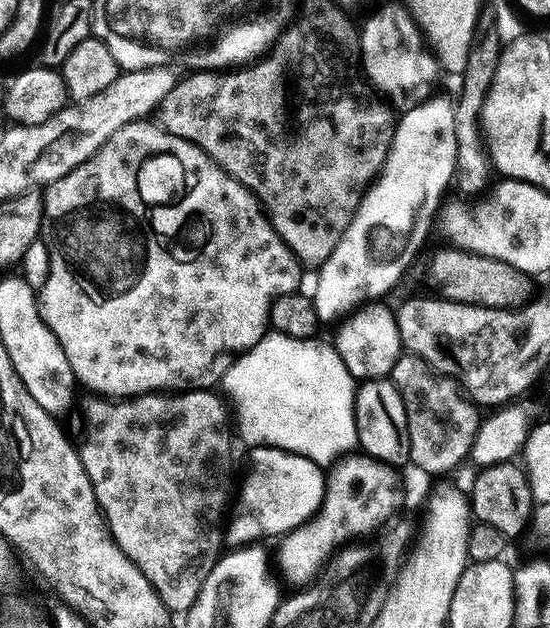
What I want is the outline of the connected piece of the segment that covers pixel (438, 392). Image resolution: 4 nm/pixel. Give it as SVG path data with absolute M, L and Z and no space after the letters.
M406 352L392 366L388 378L400 390L400 398L404 398L411 465L438 476L452 471L469 452L471 455L478 438L479 409L453 376L438 372L424 358Z

